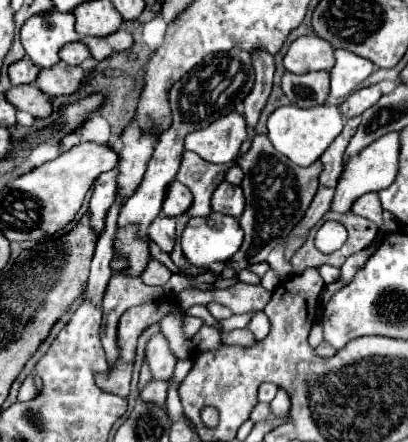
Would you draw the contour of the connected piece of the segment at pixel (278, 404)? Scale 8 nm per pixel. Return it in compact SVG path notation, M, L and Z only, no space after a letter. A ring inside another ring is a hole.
M278 389L278 393L276 393L274 401L270 403L270 407L272 407L272 411L274 411L276 415L286 413L286 411L290 409L290 395L288 395L284 389Z

